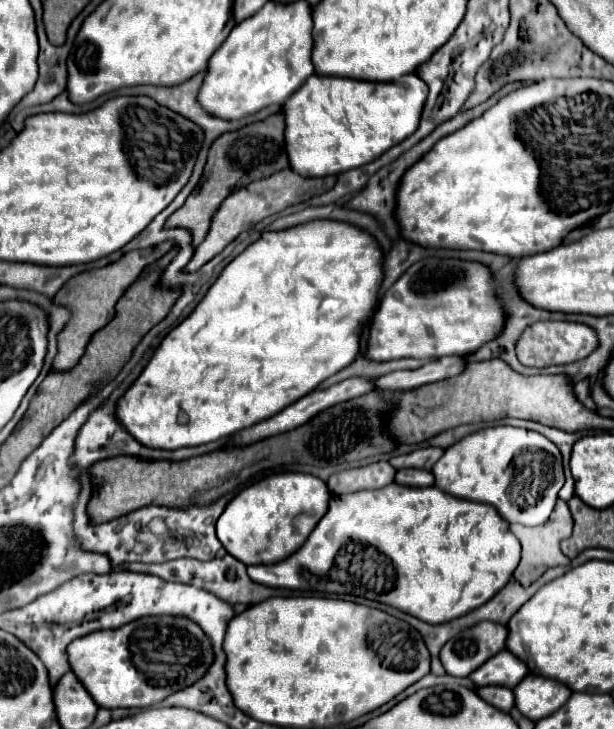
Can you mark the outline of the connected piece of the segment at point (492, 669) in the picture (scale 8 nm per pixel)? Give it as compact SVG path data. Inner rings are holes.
M501 650L497 656L493 656L493 660L487 660L481 668L477 668L477 672L469 676L469 680L475 688L489 684L513 688L527 672L527 666L519 658L509 654L509 650Z

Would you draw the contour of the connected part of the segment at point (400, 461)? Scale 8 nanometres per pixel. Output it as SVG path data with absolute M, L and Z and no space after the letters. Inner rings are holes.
M427 446L427 448L419 448L419 450L413 450L409 454L401 454L401 456L393 456L389 462L393 464L393 468L423 468L423 470L431 470L433 464L441 458L445 450L443 448L433 448L433 446Z

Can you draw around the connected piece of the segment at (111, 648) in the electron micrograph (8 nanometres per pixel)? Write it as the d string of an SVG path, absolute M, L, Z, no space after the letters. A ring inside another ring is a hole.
M149 616L125 624L117 630L99 630L73 640L67 648L69 666L73 674L85 684L85 690L93 696L101 708L147 708L161 702L165 696L197 682L213 662L213 650L209 638L189 618L173 616Z

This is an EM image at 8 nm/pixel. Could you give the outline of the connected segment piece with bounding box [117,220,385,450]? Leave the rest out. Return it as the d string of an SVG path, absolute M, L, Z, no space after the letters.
M311 220L287 230L277 232L263 232L263 236L249 244L235 260L231 260L215 284L209 288L205 298L195 306L191 316L187 316L181 324L177 324L159 344L155 354L151 356L149 364L141 372L141 376L135 380L135 384L125 392L125 396L117 404L117 418L121 424L145 446L149 448L165 448L175 450L183 446L199 446L207 442L215 442L223 436L241 432L261 420L267 420L287 408L289 404L297 402L301 396L307 396L313 392L325 378L333 376L335 372L349 366L359 350L361 350L361 332L365 326L369 326L369 320L373 320L373 312L377 312L379 300L379 288L383 284L383 262L385 254L379 242L369 234L361 232L361 228L353 228L353 224L341 224L339 220Z

